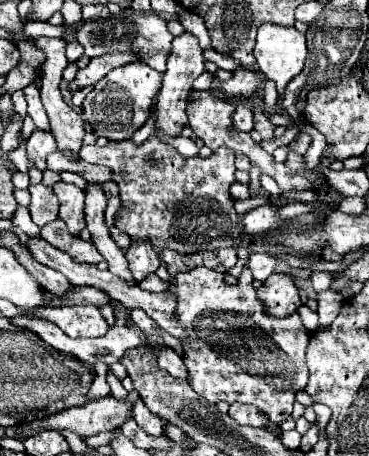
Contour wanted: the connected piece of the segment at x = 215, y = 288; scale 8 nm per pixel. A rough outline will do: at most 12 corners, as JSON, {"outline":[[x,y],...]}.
{"outline":[[242,270],[176,274],[188,384],[272,424],[306,388],[298,312]]}

